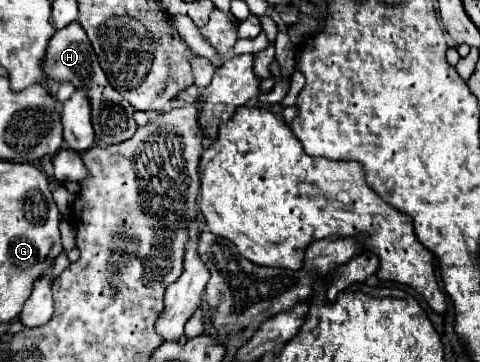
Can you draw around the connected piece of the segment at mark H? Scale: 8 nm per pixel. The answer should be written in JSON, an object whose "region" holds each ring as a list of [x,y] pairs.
{"region":[[[72,22],[72,26],[58,30],[50,38],[48,48],[46,48],[46,56],[42,60],[42,72],[52,82],[72,82],[76,90],[86,92],[86,96],[90,98],[90,108],[92,108],[92,118],[94,118],[92,126],[94,126],[98,142],[102,142],[104,146],[110,146],[110,144],[120,144],[120,142],[132,138],[132,134],[138,128],[134,118],[132,118],[134,108],[108,82],[108,76],[100,68],[100,62],[90,46],[90,40],[78,22]]]}

